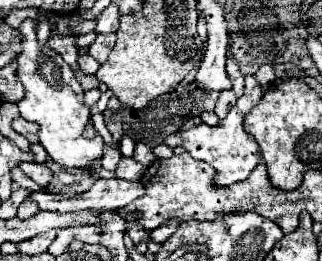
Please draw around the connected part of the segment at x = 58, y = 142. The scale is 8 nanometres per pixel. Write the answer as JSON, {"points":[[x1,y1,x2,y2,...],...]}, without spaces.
{"points":[[24,21,18,29,22,35,22,53,18,61,18,77,26,89,24,99,18,103,20,115,27,121,40,125,38,141,48,151,50,159,64,169,88,169,102,157,104,139,96,133,94,139,84,137,84,129,90,121,90,109,84,105,84,89,78,83,70,65,48,45,40,45,36,39,36,23]]}

